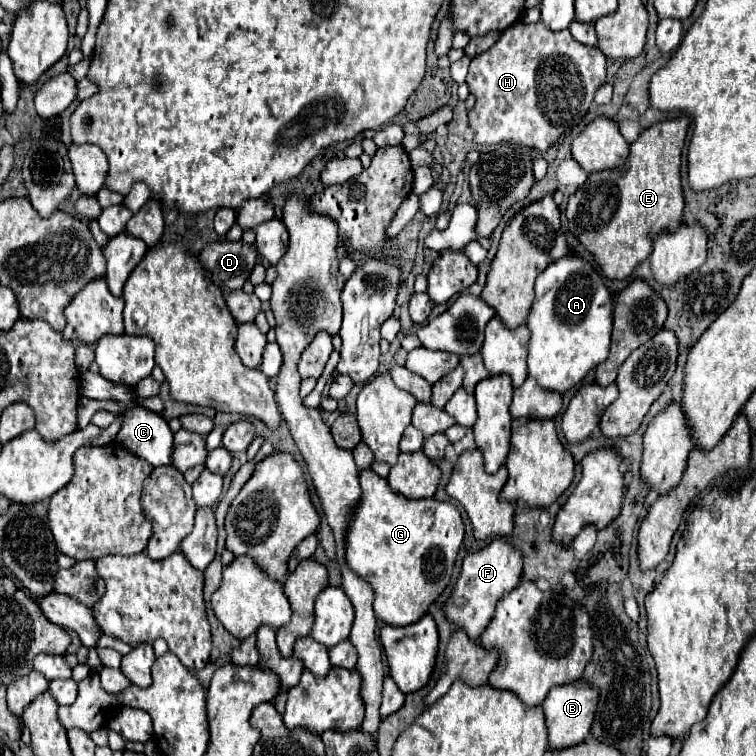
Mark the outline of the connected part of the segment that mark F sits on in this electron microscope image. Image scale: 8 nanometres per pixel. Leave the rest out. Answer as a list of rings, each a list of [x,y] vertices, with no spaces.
[[[497,538],[483,550],[467,554],[463,558],[463,568],[457,586],[453,588],[453,594],[445,604],[447,620],[453,622],[457,628],[463,628],[471,640],[477,640],[491,622],[495,606],[501,600],[501,596],[519,586],[521,574],[523,574],[523,552],[505,538]]]

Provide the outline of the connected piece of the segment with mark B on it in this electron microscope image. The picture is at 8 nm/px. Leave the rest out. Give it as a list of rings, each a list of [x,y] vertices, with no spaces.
[[[583,678],[571,684],[553,686],[541,704],[545,710],[547,726],[549,726],[549,748],[561,750],[561,748],[569,748],[569,746],[583,742],[591,730],[597,704],[599,704],[599,688],[595,684],[585,682]]]

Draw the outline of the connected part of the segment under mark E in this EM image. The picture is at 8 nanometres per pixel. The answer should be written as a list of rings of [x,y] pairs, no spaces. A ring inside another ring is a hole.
[[[673,118],[645,128],[631,144],[627,162],[621,168],[591,174],[569,198],[569,230],[595,256],[607,278],[627,278],[633,268],[651,254],[653,238],[661,230],[675,230],[683,220],[681,150],[689,118]]]

